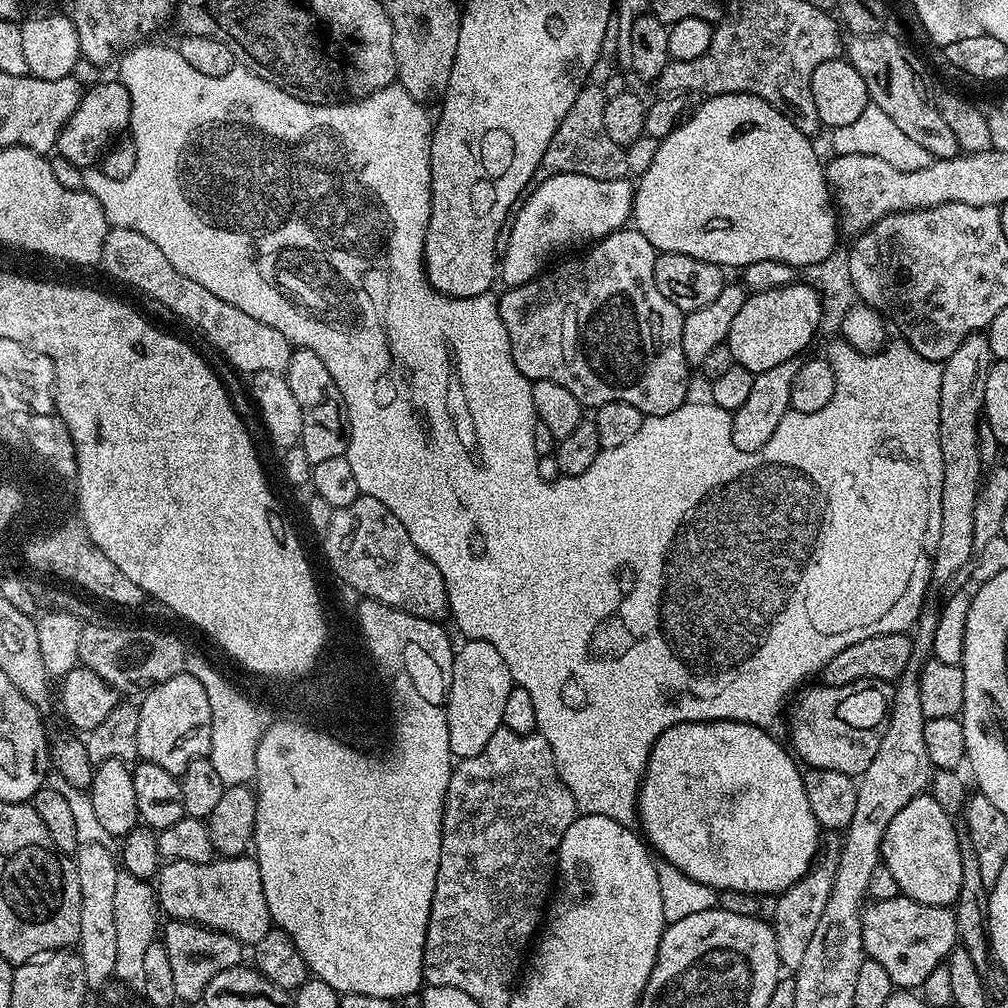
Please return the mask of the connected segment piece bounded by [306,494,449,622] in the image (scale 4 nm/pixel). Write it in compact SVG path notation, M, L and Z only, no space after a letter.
M363 494L350 502L350 506L330 506L330 502L309 500L307 521L316 523L336 571L362 589L361 597L427 620L440 622L449 615L446 582L438 566L410 542L406 526L382 502Z

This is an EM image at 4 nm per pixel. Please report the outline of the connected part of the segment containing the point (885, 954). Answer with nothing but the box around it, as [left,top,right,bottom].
[862,894,958,990]

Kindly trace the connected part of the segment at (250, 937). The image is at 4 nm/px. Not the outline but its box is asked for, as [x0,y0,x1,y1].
[158,855,273,945]

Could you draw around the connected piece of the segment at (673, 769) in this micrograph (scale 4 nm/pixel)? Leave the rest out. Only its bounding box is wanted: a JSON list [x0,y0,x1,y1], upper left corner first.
[636,720,822,894]

